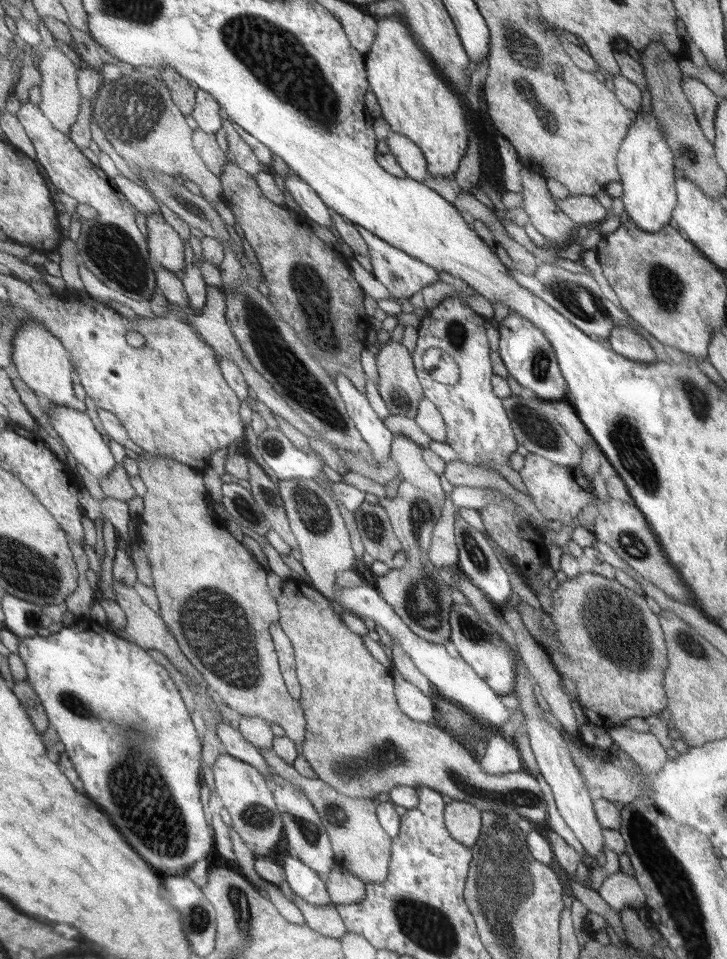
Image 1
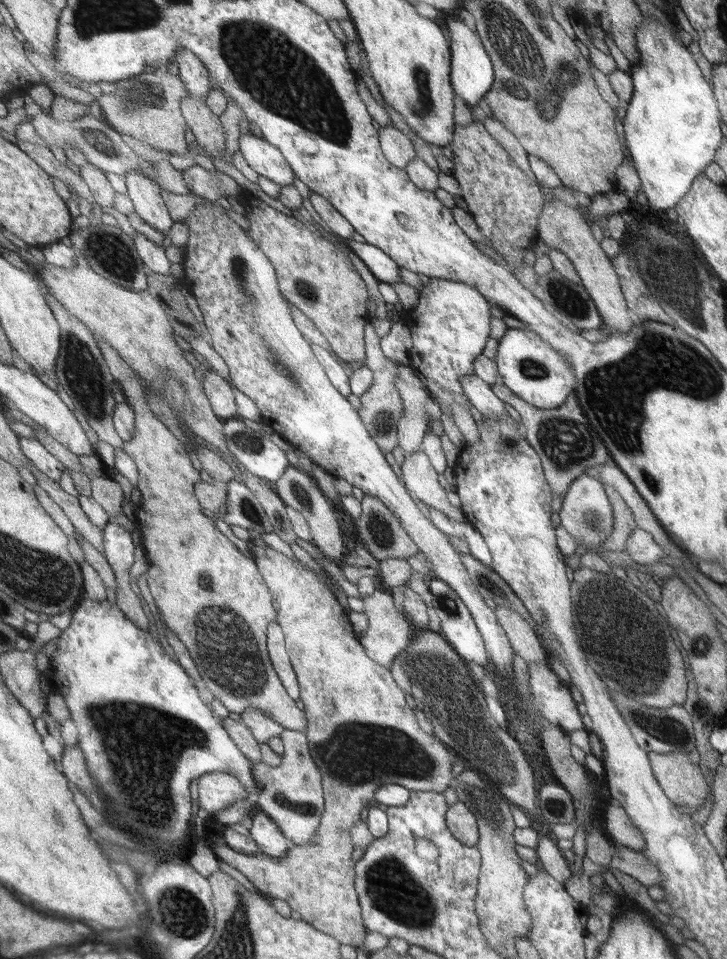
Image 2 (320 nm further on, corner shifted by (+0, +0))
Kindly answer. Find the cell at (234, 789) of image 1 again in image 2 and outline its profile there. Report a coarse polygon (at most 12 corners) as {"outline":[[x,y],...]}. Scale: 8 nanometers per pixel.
{"outline":[[227,772],[200,777],[199,806],[209,815],[250,799]]}

